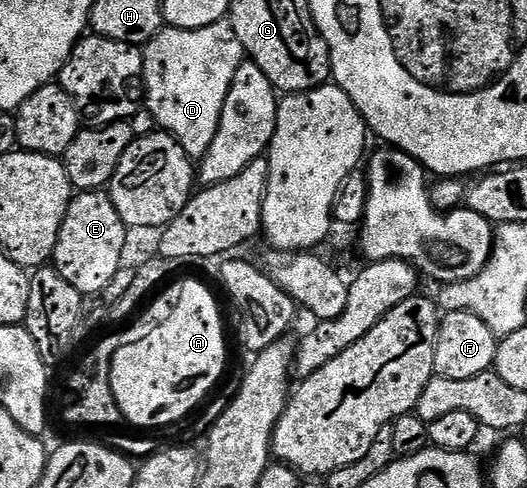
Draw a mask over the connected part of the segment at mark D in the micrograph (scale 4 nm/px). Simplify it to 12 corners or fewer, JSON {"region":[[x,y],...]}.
{"region":[[227,21],[167,25],[142,53],[146,110],[202,160],[245,61]]}

